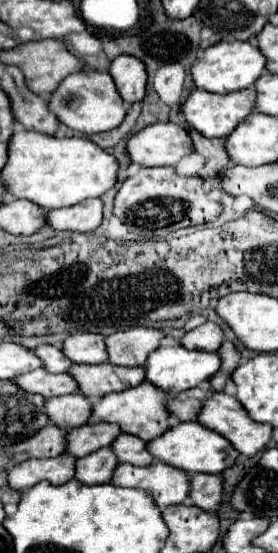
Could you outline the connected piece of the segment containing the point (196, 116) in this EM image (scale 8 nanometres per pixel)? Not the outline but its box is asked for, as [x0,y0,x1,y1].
[180,87,256,137]

